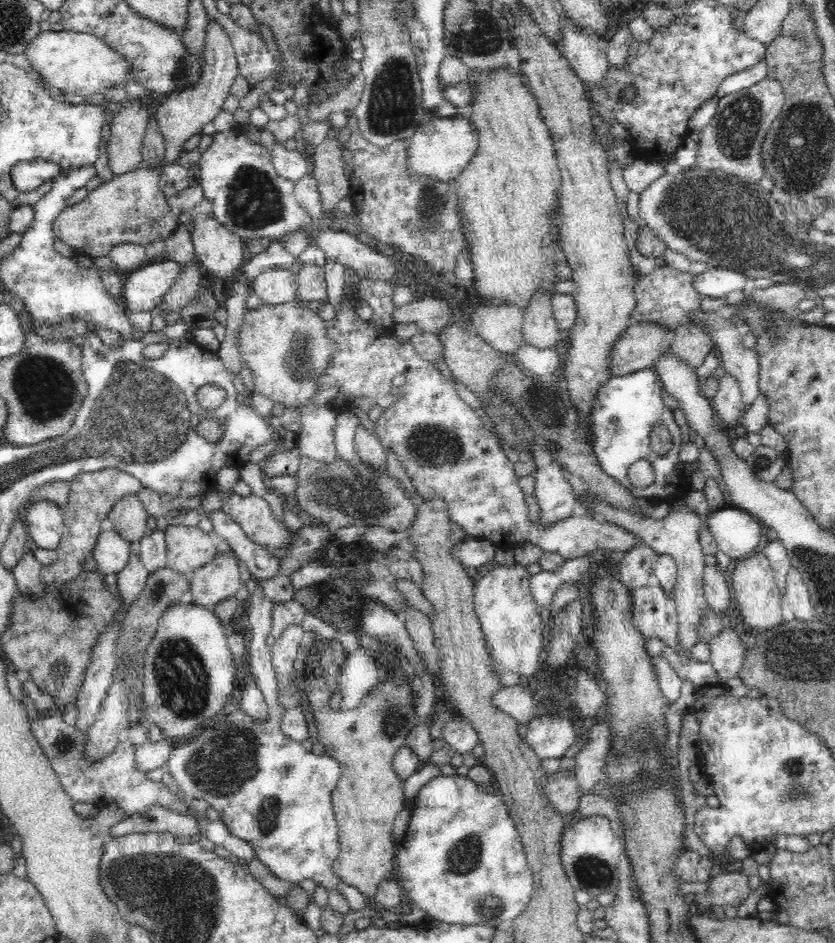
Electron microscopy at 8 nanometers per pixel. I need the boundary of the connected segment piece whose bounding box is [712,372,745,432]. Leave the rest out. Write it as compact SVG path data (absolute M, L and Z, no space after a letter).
M727 372L719 379L720 388L712 399L712 406L714 406L715 413L719 414L719 418L722 418L722 423L731 426L734 432L738 418L745 411L740 387L736 377Z

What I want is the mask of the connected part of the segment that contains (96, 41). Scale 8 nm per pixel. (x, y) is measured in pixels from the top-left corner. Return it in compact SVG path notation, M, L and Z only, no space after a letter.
M75 31L42 32L34 38L24 52L25 56L45 81L47 88L66 94L69 99L106 95L110 88L124 89L131 79L128 63L100 38Z

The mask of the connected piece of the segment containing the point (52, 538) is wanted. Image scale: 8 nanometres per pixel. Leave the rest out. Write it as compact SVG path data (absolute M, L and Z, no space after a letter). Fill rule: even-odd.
M38 500L27 507L25 515L29 539L40 548L57 551L64 535L63 508L51 500Z

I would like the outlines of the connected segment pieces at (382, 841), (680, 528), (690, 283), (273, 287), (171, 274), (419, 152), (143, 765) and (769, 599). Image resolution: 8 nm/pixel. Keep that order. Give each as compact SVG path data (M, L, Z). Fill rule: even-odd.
M320 640L320 656L312 660L314 674L308 674L308 680L304 682L304 690L308 696L308 702L312 706L312 714L318 724L318 740L325 746L325 754L340 762L341 778L337 780L332 790L333 813L338 827L340 852L332 865L332 872L350 887L357 888L365 898L372 900L380 882L394 876L395 849L398 846L393 839L393 826L395 818L399 816L405 807L404 783L400 776L396 775L392 766L396 751L403 746L404 739L418 722L413 707L414 690L404 682L384 680L382 684L376 684L360 704L352 710L330 710L328 698L330 694L338 692L337 678L341 673L341 664L346 660L346 654L342 646L336 640Z
M579 483L576 490L576 498L581 497L582 503L587 509L584 517L593 518L600 523L610 523L620 526L629 532L632 532L639 538L641 543L650 545L659 556L670 555L676 562L678 580L674 584L673 599L677 604L677 619L679 620L679 645L676 652L682 657L690 657L690 649L699 643L698 630L700 625L700 616L705 606L705 594L703 591L703 573L705 570L704 554L699 542L700 526L704 522L703 516L694 512L693 509L686 506L685 498L680 498L680 502L674 503L674 509L668 516L661 520L646 519L640 517L640 514L628 510L627 508L612 507L612 504L606 503L600 498L596 498L585 486Z
M670 265L656 266L649 274L635 280L633 284L635 302L632 318L635 322L648 321L649 324L658 324L660 328L675 330L688 320L692 313L700 310L700 302L704 295L696 291L694 276L690 273L678 271Z
M296 269L264 270L256 276L252 290L253 294L262 299L262 303L268 305L294 301L298 290Z
M168 259L158 261L156 264L149 262L138 270L124 275L121 298L126 300L127 308L130 308L130 311L151 312L161 304L161 299L168 293L170 286L176 282L178 274L182 274L182 268L184 265Z
M462 115L448 118L427 118L416 126L416 132L408 138L409 150L406 151L405 172L409 180L438 179L454 180L473 158L477 146L477 133L468 118Z
M163 738L156 742L149 740L146 744L142 744L142 746L135 746L136 764L134 764L134 767L137 772L144 773L156 769L164 770L162 783L168 785L168 788L173 793L180 795L184 799L178 788L176 788L174 779L167 772L167 760L173 745L168 739Z
M750 552L744 560L736 564L734 576L729 577L732 596L738 604L740 614L744 616L744 623L756 633L768 631L785 622L782 616L783 597L780 588L777 588L774 574L766 555L762 552L756 552L756 554Z

